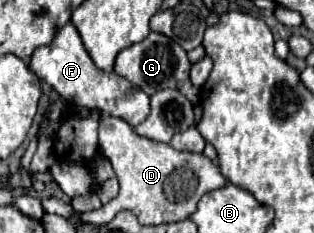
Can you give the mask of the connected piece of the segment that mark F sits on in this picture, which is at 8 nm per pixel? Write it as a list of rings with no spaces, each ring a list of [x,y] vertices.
[[[67,22],[55,34],[51,44],[41,46],[31,54],[29,70],[35,72],[39,76],[39,80],[49,84],[55,92],[59,92],[59,96],[67,104],[85,106],[85,108],[91,108],[91,110],[99,108],[105,114],[123,118],[131,126],[141,124],[149,116],[149,96],[145,92],[141,92],[141,88],[129,84],[129,80],[117,76],[115,72],[107,74],[101,68],[97,68],[95,62],[91,60],[89,52],[85,50],[83,42],[81,42],[77,28],[71,22]]]

